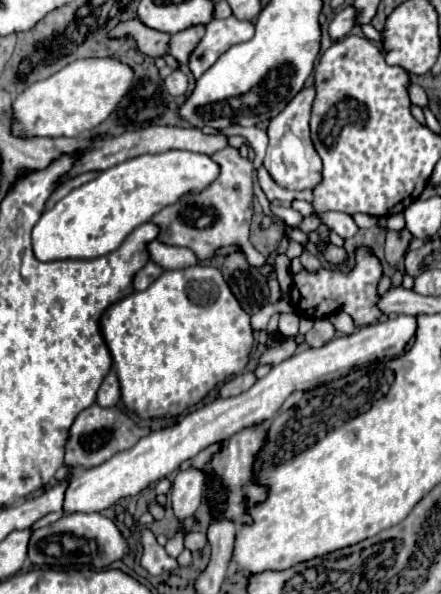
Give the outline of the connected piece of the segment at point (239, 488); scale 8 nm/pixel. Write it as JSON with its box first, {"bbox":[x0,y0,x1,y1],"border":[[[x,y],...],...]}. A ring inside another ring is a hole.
{"bbox":[204,426,268,524],"border":[[[254,426],[254,428],[246,428],[242,430],[240,434],[234,434],[230,440],[228,440],[228,448],[220,450],[214,460],[208,464],[208,468],[204,470],[206,474],[214,474],[216,480],[214,480],[214,488],[226,488],[228,490],[228,502],[222,506],[224,510],[224,516],[234,520],[236,524],[248,524],[252,522],[252,518],[246,514],[246,506],[244,506],[244,498],[250,498],[252,502],[262,502],[268,494],[268,490],[264,486],[258,486],[252,482],[252,462],[256,458],[256,452],[262,448],[264,444],[264,436],[266,432],[260,428],[260,426]]]}

